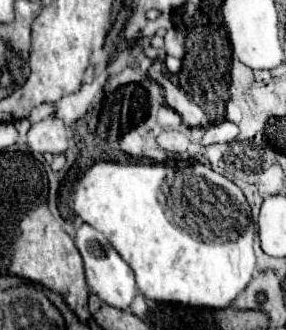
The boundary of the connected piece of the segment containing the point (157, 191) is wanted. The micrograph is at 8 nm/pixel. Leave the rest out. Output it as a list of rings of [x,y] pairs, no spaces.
[[[98,161],[94,163],[86,175],[76,183],[74,187],[74,213],[82,217],[88,225],[92,225],[96,231],[100,231],[110,245],[120,253],[120,257],[132,267],[136,273],[136,287],[138,291],[154,301],[172,301],[172,303],[182,303],[182,305],[194,305],[194,307],[212,307],[212,309],[224,309],[230,307],[232,301],[244,287],[250,283],[256,271],[256,257],[252,249],[254,241],[254,223],[250,219],[250,205],[238,185],[234,185],[230,179],[214,173],[210,167],[204,167],[202,163],[196,165],[176,165],[169,167],[164,163],[108,163],[108,161]]]

